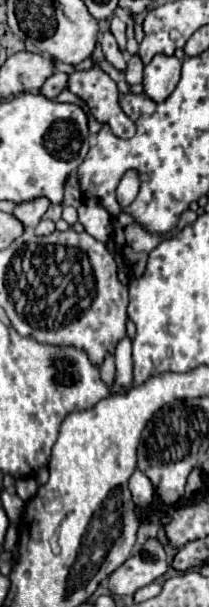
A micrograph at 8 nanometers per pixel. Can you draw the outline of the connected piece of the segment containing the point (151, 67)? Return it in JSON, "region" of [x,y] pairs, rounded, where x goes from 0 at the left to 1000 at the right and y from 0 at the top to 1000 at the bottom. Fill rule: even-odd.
{"region":[[[742,92],[722,105],[694,109],[694,158],[732,168],[789,168],[789,161],[809,161],[809,155],[828,155],[828,148],[847,145],[856,132],[866,99],[847,99],[837,92]]]}

